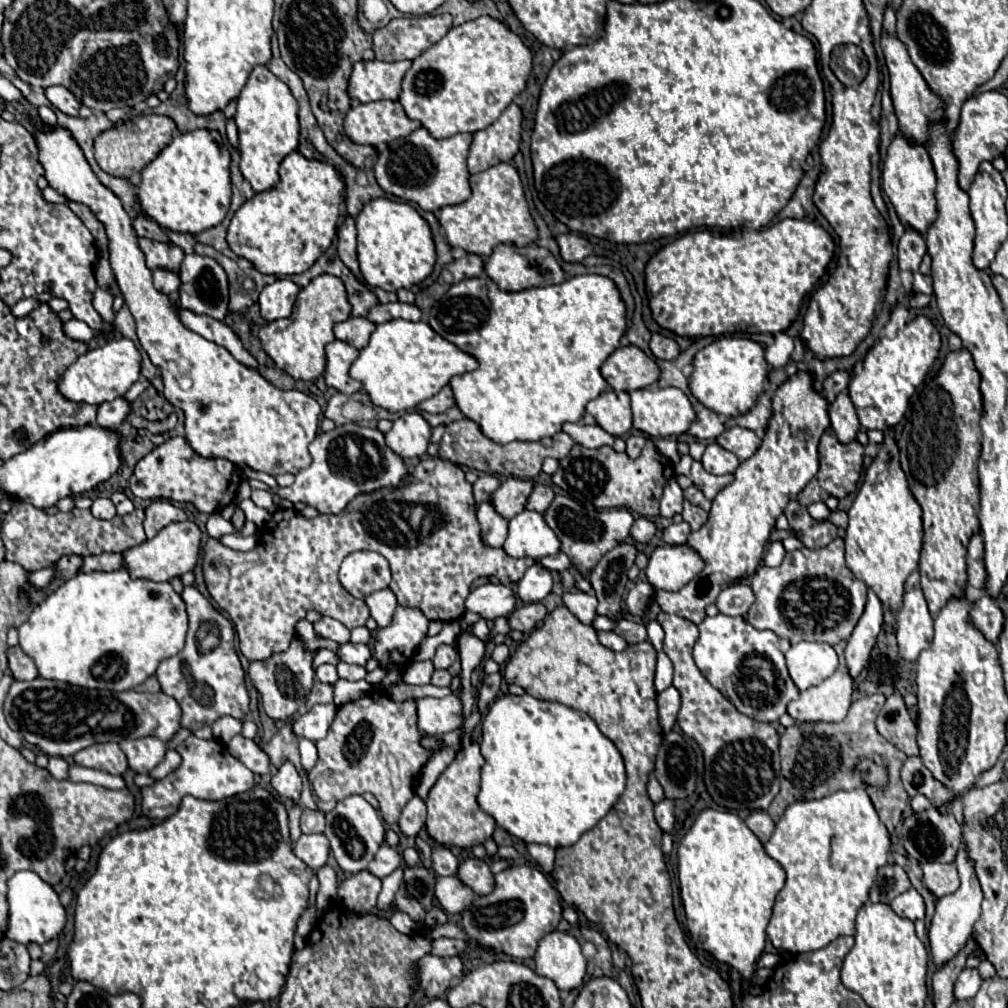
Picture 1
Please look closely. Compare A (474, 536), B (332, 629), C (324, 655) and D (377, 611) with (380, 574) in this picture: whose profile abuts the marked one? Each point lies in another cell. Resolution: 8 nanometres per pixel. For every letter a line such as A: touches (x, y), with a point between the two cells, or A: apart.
A: touches (361, 550)
B: apart
C: apart
D: touches (376, 591)

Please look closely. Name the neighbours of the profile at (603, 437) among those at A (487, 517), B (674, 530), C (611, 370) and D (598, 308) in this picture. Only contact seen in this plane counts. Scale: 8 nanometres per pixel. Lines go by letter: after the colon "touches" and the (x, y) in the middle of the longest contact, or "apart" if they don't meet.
A: apart
B: apart
C: apart
D: touches (570, 422)

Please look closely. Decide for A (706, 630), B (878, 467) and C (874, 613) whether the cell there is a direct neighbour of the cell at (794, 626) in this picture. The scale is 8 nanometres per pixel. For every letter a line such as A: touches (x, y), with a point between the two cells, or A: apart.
A: touches (763, 629)
B: touches (849, 568)
C: touches (857, 622)

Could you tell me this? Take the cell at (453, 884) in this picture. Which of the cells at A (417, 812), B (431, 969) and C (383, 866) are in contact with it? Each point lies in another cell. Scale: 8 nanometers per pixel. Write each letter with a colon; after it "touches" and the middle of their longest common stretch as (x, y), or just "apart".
A: apart
B: apart
C: apart

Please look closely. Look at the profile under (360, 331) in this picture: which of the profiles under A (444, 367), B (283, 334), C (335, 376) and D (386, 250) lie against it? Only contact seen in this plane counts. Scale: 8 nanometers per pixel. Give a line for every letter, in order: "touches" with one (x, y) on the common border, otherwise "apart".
A: touches (369, 338)
B: touches (337, 323)
C: touches (347, 343)
D: apart

